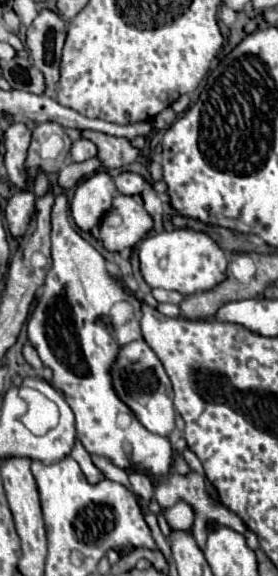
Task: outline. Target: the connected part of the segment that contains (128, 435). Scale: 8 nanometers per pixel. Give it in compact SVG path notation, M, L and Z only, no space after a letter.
M60 193L56 197L54 207L52 207L52 267L48 269L46 283L44 283L44 287L40 287L38 295L40 295L38 305L32 313L32 317L28 319L28 339L34 345L34 349L38 351L42 363L54 371L52 387L64 395L66 403L74 411L76 433L78 433L78 439L82 441L82 445L86 447L86 451L110 457L118 467L128 469L128 471L138 469L138 471L144 471L148 475L156 475L156 477L168 475L172 471L172 455L174 455L170 441L166 437L150 433L136 421L132 411L116 397L116 393L112 389L112 379L108 373L118 349L122 345L142 337L140 303L136 299L132 299L132 303L136 307L132 321L128 321L124 325L114 325L110 321L110 309L116 303L128 299L130 295L126 295L122 285L106 271L104 257L72 229L72 225L68 221L68 199L64 193Z

